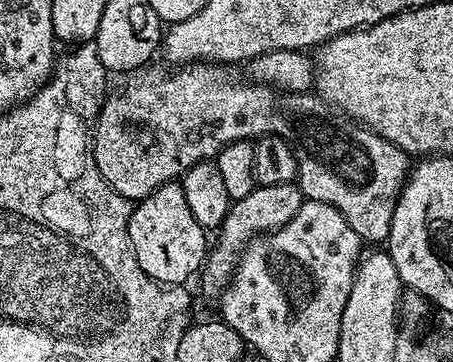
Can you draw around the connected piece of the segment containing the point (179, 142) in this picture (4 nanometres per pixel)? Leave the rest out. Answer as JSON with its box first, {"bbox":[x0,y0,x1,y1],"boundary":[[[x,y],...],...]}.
{"bbox":[93,62,408,243],"boundary":[[[192,62],[172,69],[172,74],[144,73],[139,76],[144,78],[129,83],[124,90],[108,93],[93,122],[95,163],[103,179],[121,196],[138,200],[167,182],[182,179],[193,164],[214,159],[231,142],[258,140],[276,134],[279,138],[286,138],[295,148],[295,158],[299,161],[297,185],[306,201],[337,208],[337,212],[349,220],[349,228],[353,228],[364,243],[386,243],[391,234],[397,200],[407,182],[408,154],[366,126],[341,116],[335,107],[314,92],[289,94],[271,86],[262,86],[260,82],[235,82],[239,78],[235,70],[238,69],[227,64]]]}

